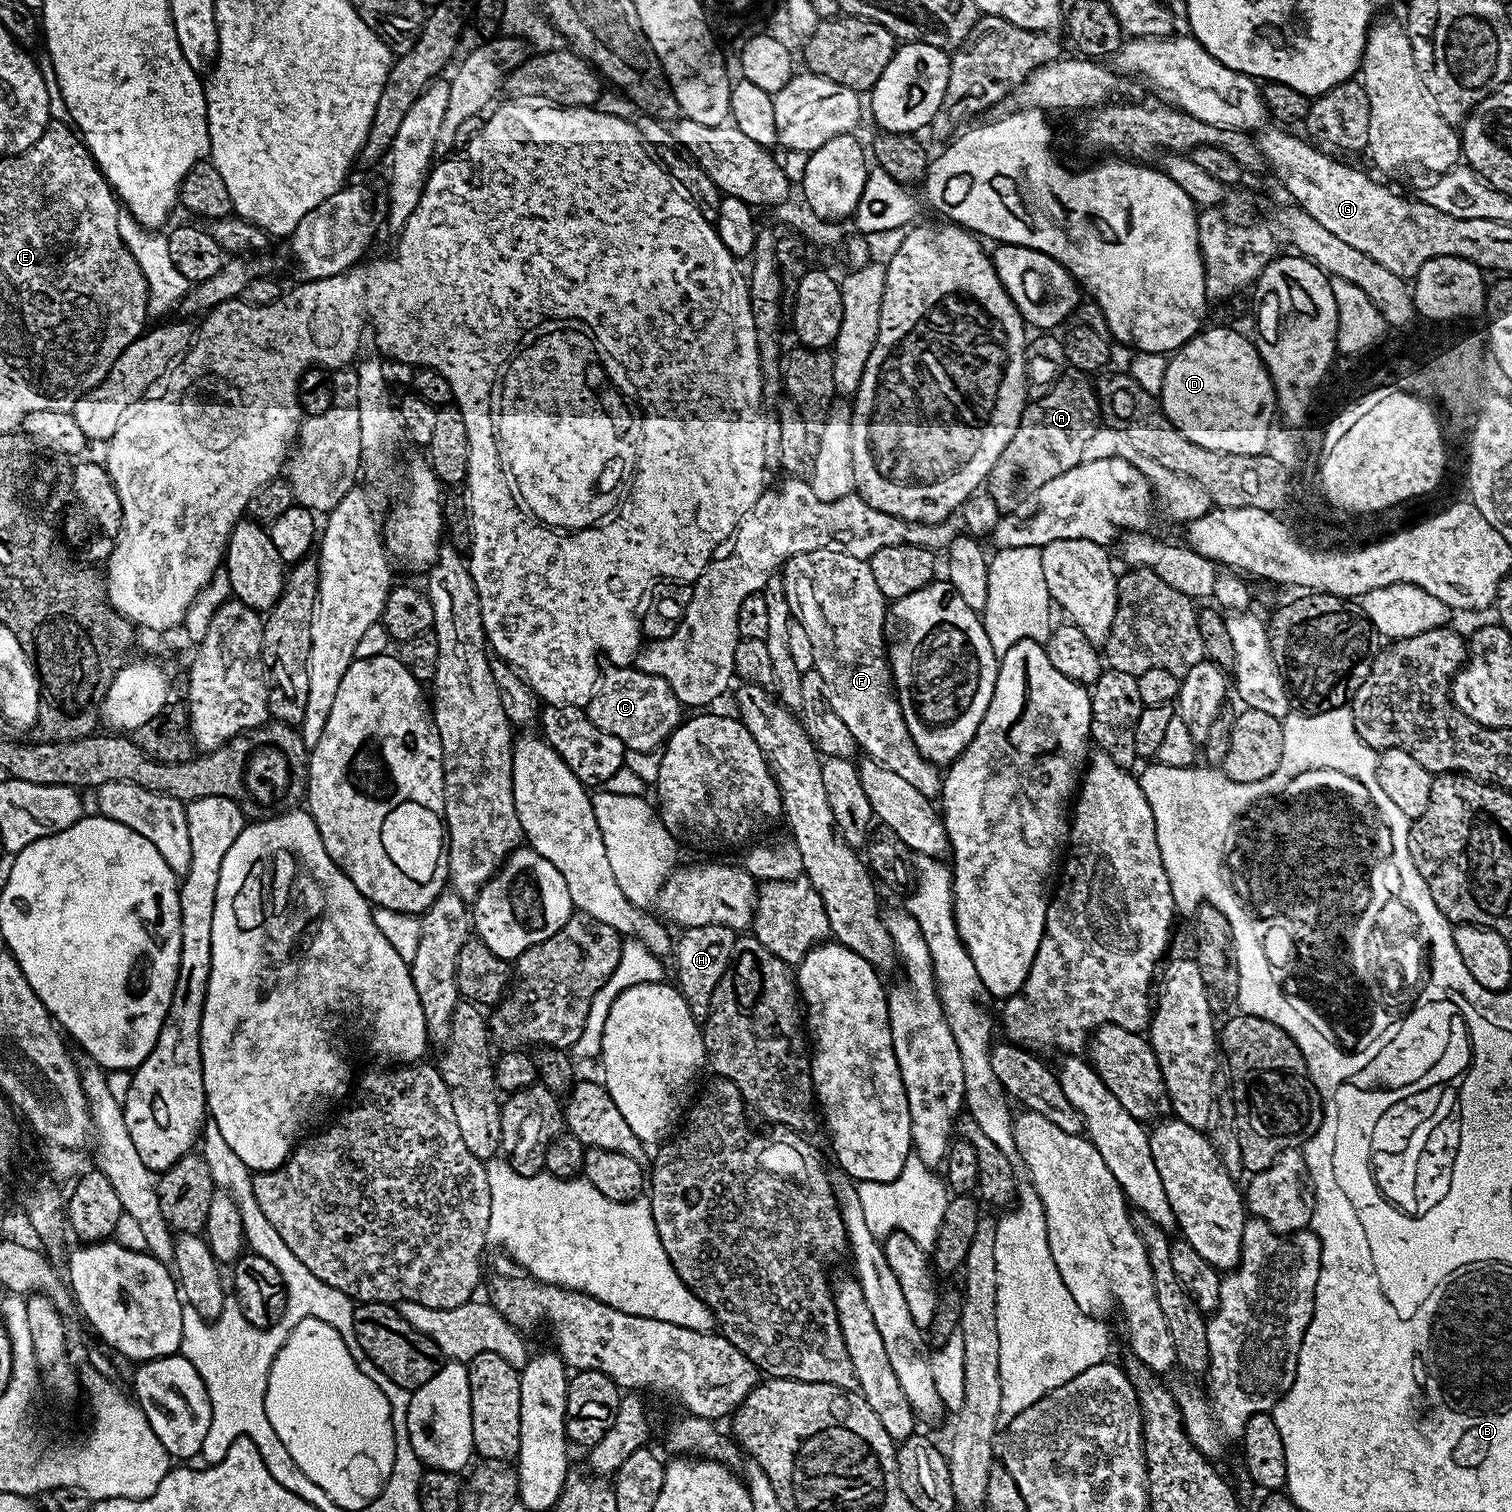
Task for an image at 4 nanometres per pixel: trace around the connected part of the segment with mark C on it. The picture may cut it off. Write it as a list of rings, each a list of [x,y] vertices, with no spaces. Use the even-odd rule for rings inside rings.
[[[634,666],[609,667],[603,673],[591,702],[586,709],[590,722],[606,734],[614,734],[627,750],[655,752],[667,741],[672,731],[682,723],[682,705],[660,676],[646,674]]]

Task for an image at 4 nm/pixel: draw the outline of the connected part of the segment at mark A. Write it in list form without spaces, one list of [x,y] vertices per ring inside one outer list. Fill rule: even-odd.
[[[1068,368],[1057,384],[1025,407],[1018,430],[1014,430],[1014,438],[1006,442],[1006,450],[998,454],[998,462],[994,462],[990,470],[986,490],[1001,513],[1023,509],[1023,504],[1027,500],[1029,503],[1046,482],[1078,466],[1086,441],[1101,424],[1093,381],[1077,368]]]

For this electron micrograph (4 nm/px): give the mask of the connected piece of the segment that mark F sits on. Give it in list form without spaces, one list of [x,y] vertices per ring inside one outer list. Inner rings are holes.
[[[823,548],[809,552],[797,552],[783,566],[784,589],[786,602],[790,602],[793,617],[806,626],[806,634],[810,634],[810,646],[814,646],[814,670],[822,674],[827,682],[828,704],[846,722],[846,730],[855,738],[857,745],[871,760],[877,760],[886,770],[894,770],[914,790],[922,790],[930,798],[936,798],[942,792],[942,772],[939,767],[920,753],[914,742],[908,737],[906,722],[902,718],[900,699],[896,696],[892,683],[892,665],[888,663],[888,650],[884,635],[884,618],[886,601],[882,590],[878,590],[878,582],[874,582],[871,563],[854,558],[843,550]],[[856,602],[864,606],[862,620],[856,620]]]

